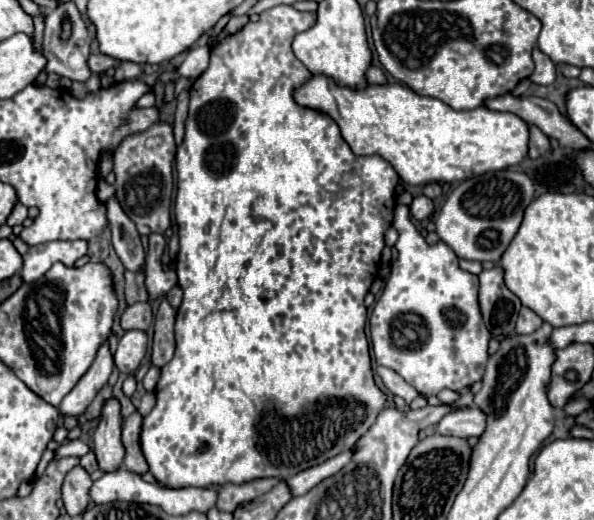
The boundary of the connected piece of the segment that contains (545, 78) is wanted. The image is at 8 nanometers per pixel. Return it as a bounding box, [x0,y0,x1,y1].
[530,48,556,84]

